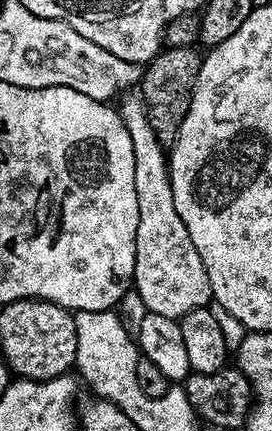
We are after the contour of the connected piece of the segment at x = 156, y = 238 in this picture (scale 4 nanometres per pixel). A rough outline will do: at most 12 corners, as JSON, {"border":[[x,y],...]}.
{"border":[[133,148],[132,286],[146,312],[210,306],[207,269],[175,209],[166,148]]}

